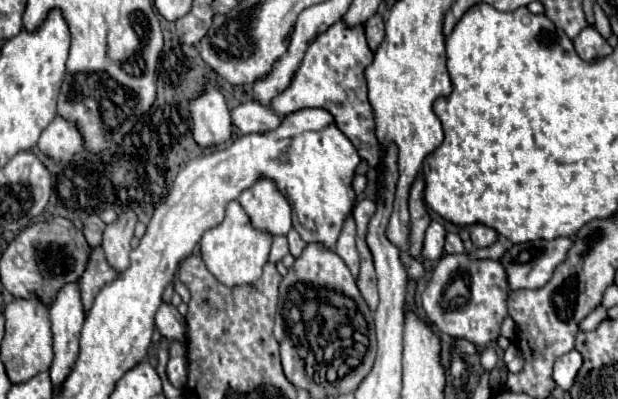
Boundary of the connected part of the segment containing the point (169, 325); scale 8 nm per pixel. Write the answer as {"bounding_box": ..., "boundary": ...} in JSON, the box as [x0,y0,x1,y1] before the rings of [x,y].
{"bounding_box":[156,302,186,342],"boundary":[[[162,302],[158,312],[156,312],[156,328],[170,342],[172,340],[186,342],[186,320],[180,316],[178,308],[168,304],[168,302]]]}

